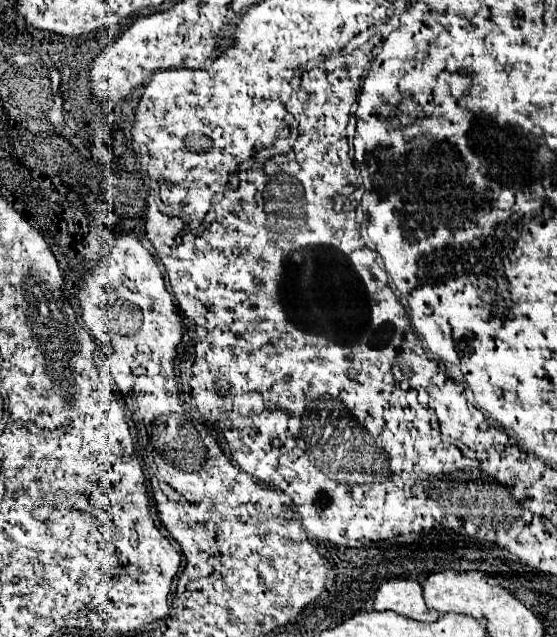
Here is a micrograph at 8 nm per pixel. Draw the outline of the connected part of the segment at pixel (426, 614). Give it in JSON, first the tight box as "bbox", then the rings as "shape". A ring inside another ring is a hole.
{"bbox":[374,579,440,621],"shape":[[[408,579],[384,581],[374,597],[376,611],[394,611],[414,621],[436,621],[440,615],[426,607],[422,585]]]}

